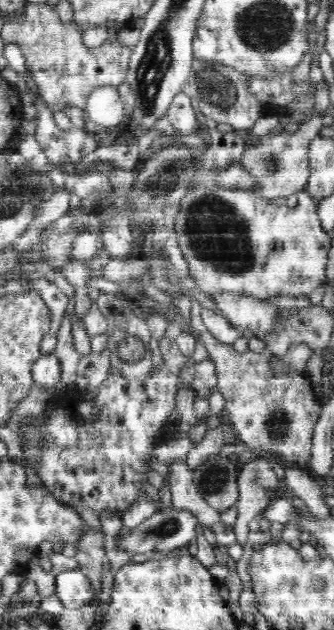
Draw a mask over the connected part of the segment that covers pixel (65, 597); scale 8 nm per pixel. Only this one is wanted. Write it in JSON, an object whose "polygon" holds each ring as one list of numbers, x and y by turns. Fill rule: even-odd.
{"polygon":[[66,570,56,576,56,594,65,608,82,608,94,600,94,591,86,574]]}

